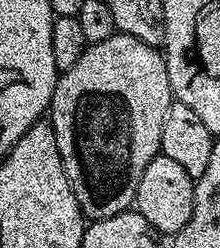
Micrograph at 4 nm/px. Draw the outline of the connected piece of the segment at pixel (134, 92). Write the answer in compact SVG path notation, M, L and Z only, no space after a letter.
M113 33L111 39L86 47L79 63L58 76L47 120L55 131L63 171L86 218L107 219L126 212L136 202L139 179L143 179L147 163L161 152L163 115L174 100L162 50L126 33Z

